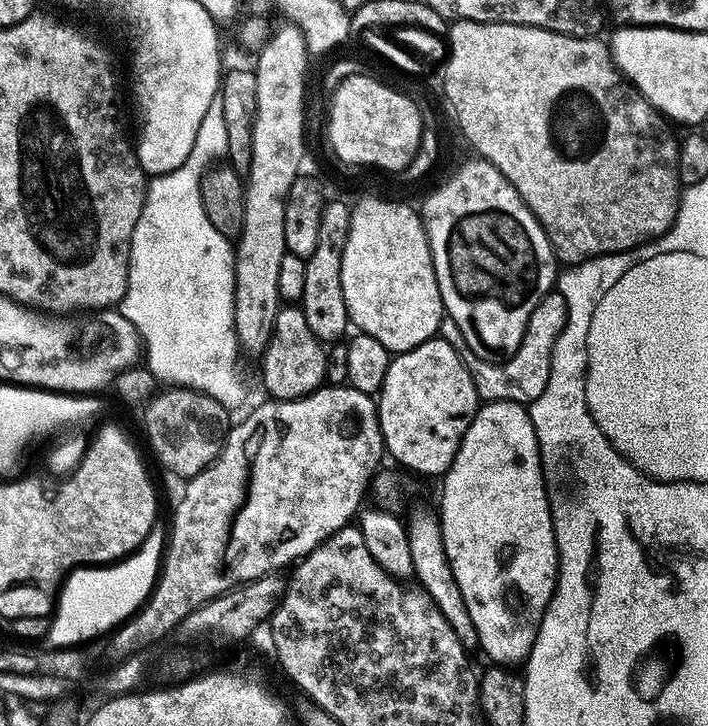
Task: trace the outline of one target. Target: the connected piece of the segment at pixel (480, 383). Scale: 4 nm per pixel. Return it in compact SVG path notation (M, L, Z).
M558 290L548 292L534 306L534 314L530 314L530 322L524 331L522 342L518 346L516 355L497 366L488 360L478 358L473 352L463 353L464 365L472 376L476 387L476 395L481 401L505 400L506 402L518 402L529 406L539 398L542 390L546 390L547 378L550 376L551 356L556 349L556 343L568 321L568 307L566 298Z

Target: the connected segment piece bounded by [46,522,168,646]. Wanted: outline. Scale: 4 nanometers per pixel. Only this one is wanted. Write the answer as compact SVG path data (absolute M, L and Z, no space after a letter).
M157 522L139 547L123 560L110 565L85 566L73 569L61 585L57 605L51 619L47 643L54 646L72 646L109 633L129 619L148 599L159 575L167 529Z

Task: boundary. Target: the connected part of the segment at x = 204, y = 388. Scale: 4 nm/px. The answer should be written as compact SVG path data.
M218 98L210 102L206 118L202 118L202 126L198 126L198 138L194 138L194 150L190 150L190 158L186 158L178 170L148 180L148 193L138 224L134 226L132 249L128 255L128 289L118 305L118 311L135 326L146 353L146 366L156 375L157 381L164 383L165 380L168 386L205 392L224 408L235 410L244 400L244 388L236 377L236 257L229 237L210 226L200 193L200 183L205 173L228 155L226 121L222 115L222 102Z

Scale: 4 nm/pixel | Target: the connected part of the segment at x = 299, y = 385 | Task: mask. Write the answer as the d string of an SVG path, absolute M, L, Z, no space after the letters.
M299 306L281 307L274 318L274 330L266 346L260 368L264 379L264 388L273 400L297 400L308 396L325 383L324 375L328 372L328 360L324 357L325 345L310 330L306 323L306 314Z

